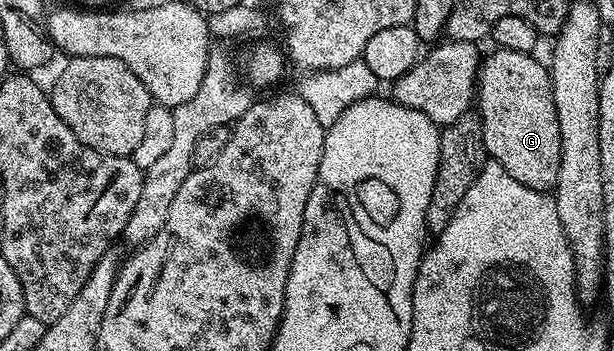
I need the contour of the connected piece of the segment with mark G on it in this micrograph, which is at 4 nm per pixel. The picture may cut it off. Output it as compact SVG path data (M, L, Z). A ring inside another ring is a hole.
M493 49L481 60L481 68L477 71L477 90L475 92L475 111L481 116L483 129L483 145L486 156L499 165L519 185L527 185L527 189L552 192L557 186L559 177L559 157L561 156L561 138L559 137L559 117L555 113L553 100L553 83L549 80L548 66L528 51L512 51L511 49Z

